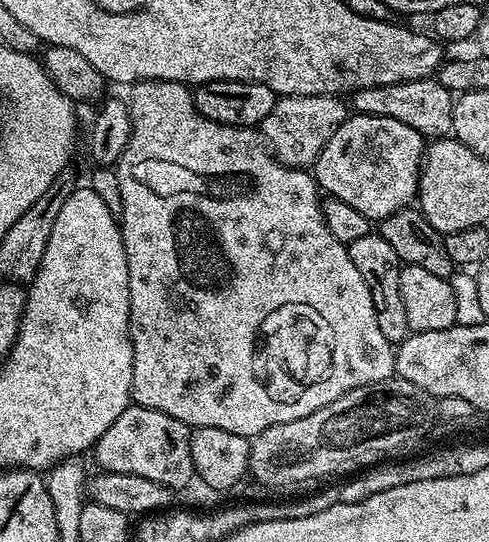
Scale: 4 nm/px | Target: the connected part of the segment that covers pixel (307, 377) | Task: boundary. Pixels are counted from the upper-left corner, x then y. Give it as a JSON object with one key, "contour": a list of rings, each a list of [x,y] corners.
{"contour":[[[139,80],[130,87],[130,90],[131,139],[125,148],[125,152],[119,157],[117,173],[119,175],[119,183],[121,184],[121,200],[123,201],[123,217],[121,219],[123,247],[125,248],[125,256],[129,264],[131,343],[133,344],[132,403],[145,408],[153,408],[157,412],[165,412],[192,428],[197,426],[225,428],[225,432],[237,432],[250,440],[273,424],[285,424],[289,420],[301,420],[301,416],[309,416],[309,412],[317,412],[317,408],[321,408],[325,404],[345,396],[345,392],[349,392],[353,388],[364,386],[365,384],[373,384],[374,382],[380,382],[392,377],[395,374],[395,350],[393,349],[393,343],[385,340],[385,335],[381,333],[381,327],[377,324],[377,312],[373,304],[373,296],[369,292],[369,284],[365,284],[361,272],[357,272],[357,268],[353,265],[353,260],[349,260],[349,252],[346,245],[341,240],[337,240],[337,236],[333,236],[325,224],[325,216],[323,215],[323,207],[321,205],[321,191],[314,177],[306,169],[297,166],[286,166],[285,163],[279,161],[274,154],[269,152],[258,129],[217,124],[213,120],[198,114],[195,111],[195,95],[184,83]]]}

